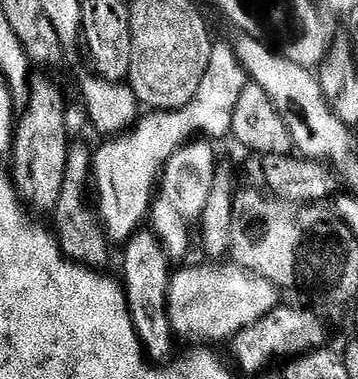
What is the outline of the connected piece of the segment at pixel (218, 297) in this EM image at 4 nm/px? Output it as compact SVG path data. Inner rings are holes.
M231 261L208 266L212 267L184 267L181 271L179 268L173 274L168 290L168 316L179 338L181 335L204 345L217 345L281 306L281 292L270 281L258 277L258 273L250 273L250 269Z

